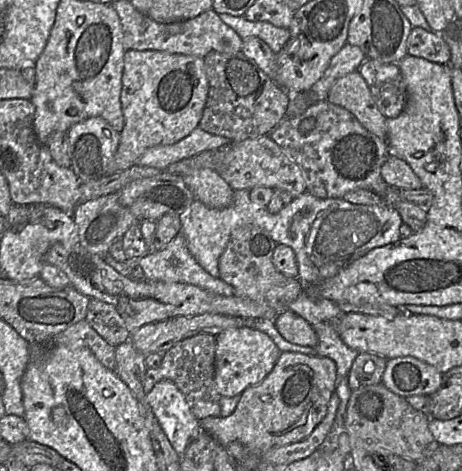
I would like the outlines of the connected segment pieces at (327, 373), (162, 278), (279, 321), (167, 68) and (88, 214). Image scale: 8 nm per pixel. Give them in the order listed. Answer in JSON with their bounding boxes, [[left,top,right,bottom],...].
[[200,352,337,455],[138,232,235,296],[274,310,318,347],[107,50,207,175],[73,193,138,256]]

